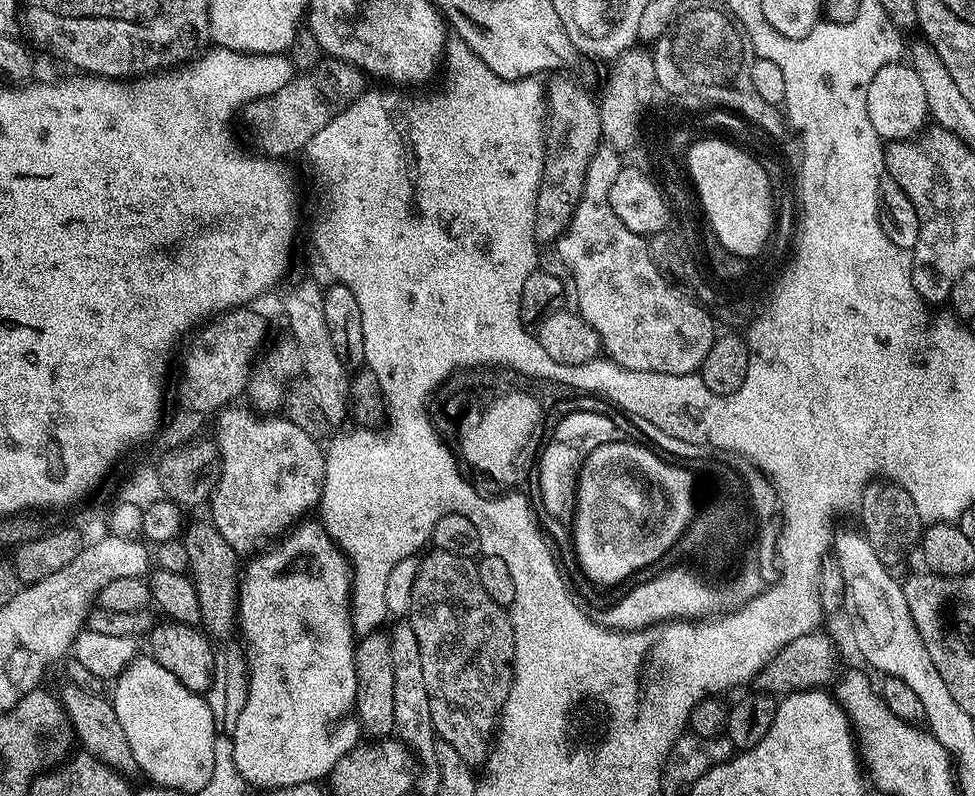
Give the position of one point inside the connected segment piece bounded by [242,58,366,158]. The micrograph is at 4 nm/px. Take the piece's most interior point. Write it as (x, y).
(282, 123)

